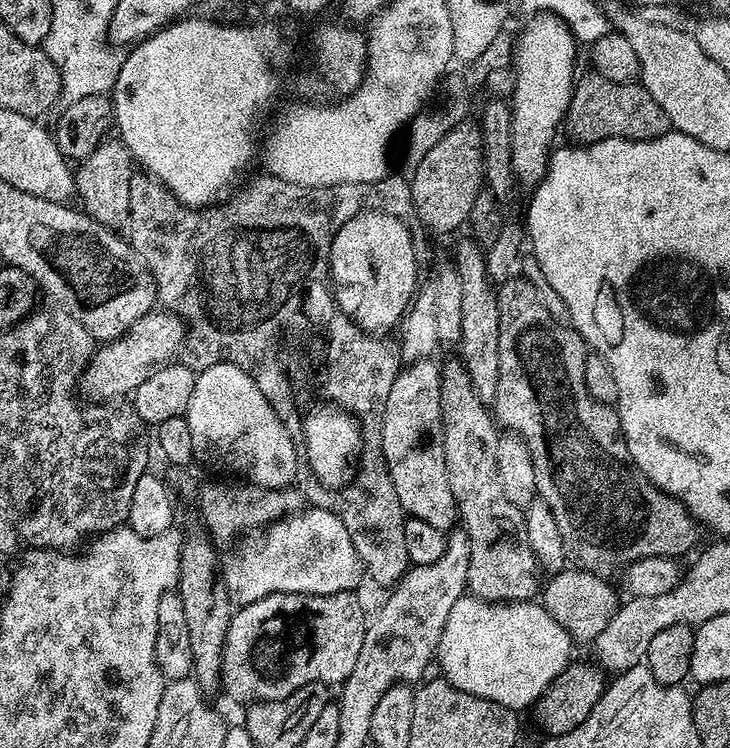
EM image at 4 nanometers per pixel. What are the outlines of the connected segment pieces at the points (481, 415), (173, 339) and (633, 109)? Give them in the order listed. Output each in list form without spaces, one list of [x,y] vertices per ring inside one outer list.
[[[454,358],[442,368],[440,382],[440,405],[444,419],[444,457],[446,458],[446,474],[450,482],[450,490],[456,499],[456,510],[459,523],[464,533],[470,538],[470,574],[467,591],[479,600],[491,600],[494,604],[507,604],[514,600],[531,601],[532,596],[541,591],[542,569],[536,563],[534,550],[530,550],[530,542],[526,538],[523,511],[502,490],[502,482],[498,482],[498,431],[497,421],[486,405],[479,400],[474,386],[467,376],[467,371],[459,359]]]
[[[153,310],[146,313],[117,340],[101,343],[95,349],[92,360],[79,379],[79,391],[92,402],[119,401],[131,397],[156,368],[163,368],[177,359],[180,349],[184,347],[185,331],[184,321],[175,312]]]
[[[588,70],[575,81],[568,112],[563,123],[573,141],[581,145],[593,144],[606,138],[623,140],[653,140],[670,131],[670,125],[662,107],[651,97],[640,82],[610,82],[602,74]]]

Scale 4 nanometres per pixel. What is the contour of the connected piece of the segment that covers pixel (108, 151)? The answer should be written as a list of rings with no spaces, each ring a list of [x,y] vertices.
[[[106,138],[96,147],[94,154],[79,161],[74,175],[76,177],[75,195],[78,200],[80,196],[79,203],[89,218],[113,230],[120,230],[123,224],[125,227],[129,223],[130,182],[134,175],[134,161],[123,140]]]

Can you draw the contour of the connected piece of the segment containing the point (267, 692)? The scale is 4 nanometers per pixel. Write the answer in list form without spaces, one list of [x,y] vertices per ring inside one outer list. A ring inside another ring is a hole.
[[[275,592],[258,602],[237,607],[232,613],[222,654],[223,691],[228,691],[230,699],[241,700],[241,705],[247,706],[258,700],[281,700],[307,684],[343,685],[344,680],[350,678],[350,670],[354,670],[354,662],[358,662],[366,627],[366,616],[364,620],[364,612],[354,597],[352,592],[329,596]]]

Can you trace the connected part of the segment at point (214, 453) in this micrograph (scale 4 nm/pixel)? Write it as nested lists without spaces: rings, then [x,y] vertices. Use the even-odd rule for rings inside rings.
[[[215,364],[206,370],[202,370],[196,377],[194,382],[194,394],[190,394],[190,406],[188,407],[186,417],[188,420],[191,437],[193,439],[193,454],[197,461],[204,463],[206,467],[213,468],[216,472],[233,472],[233,477],[239,478],[241,481],[249,484],[257,484],[263,488],[286,488],[289,487],[296,479],[296,465],[298,463],[298,448],[292,445],[292,436],[284,429],[281,413],[273,410],[270,402],[266,402],[266,398],[262,394],[262,390],[258,390],[258,386],[250,379],[242,369],[233,364]]]

